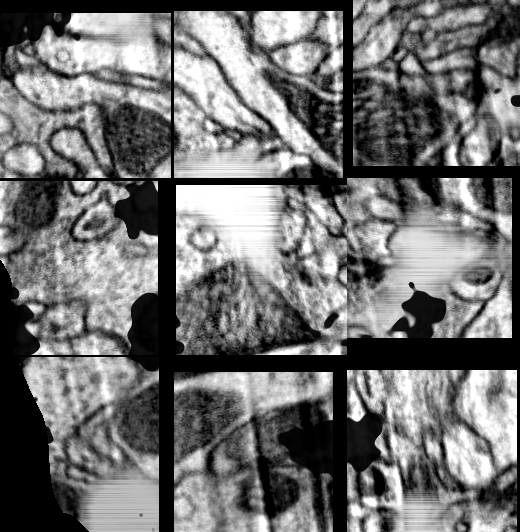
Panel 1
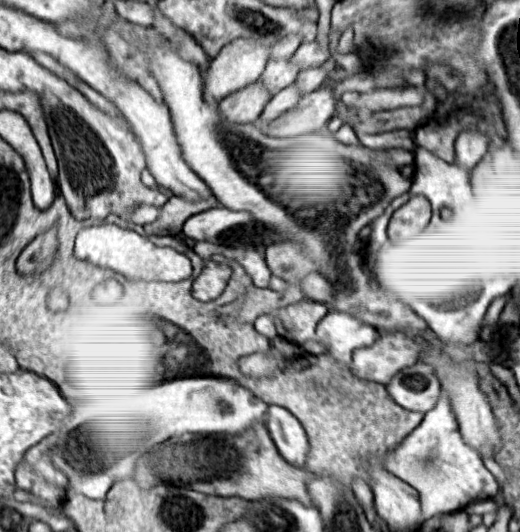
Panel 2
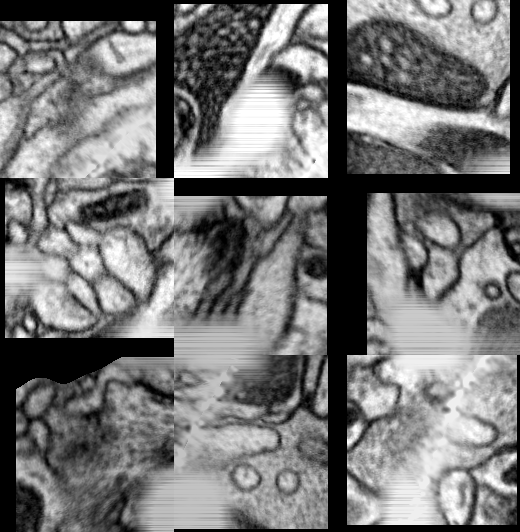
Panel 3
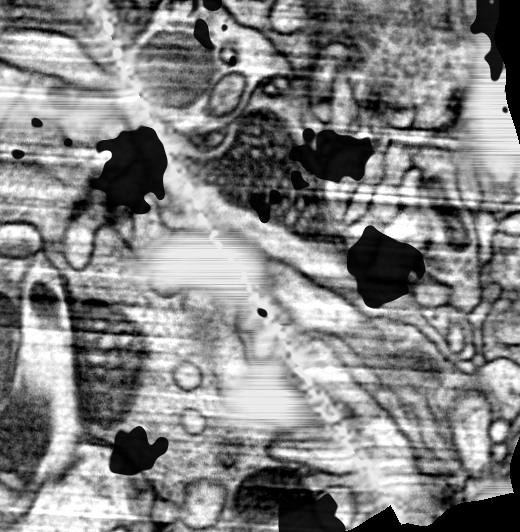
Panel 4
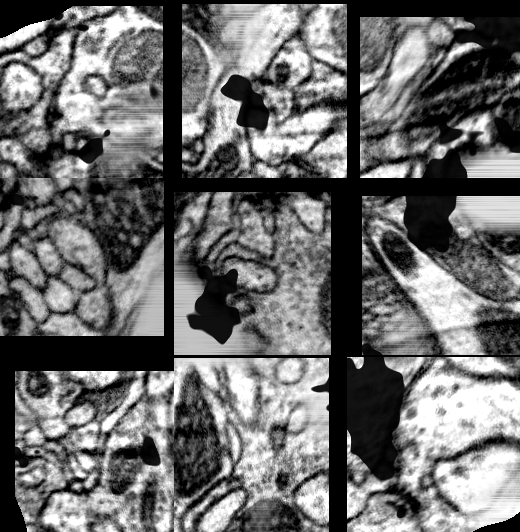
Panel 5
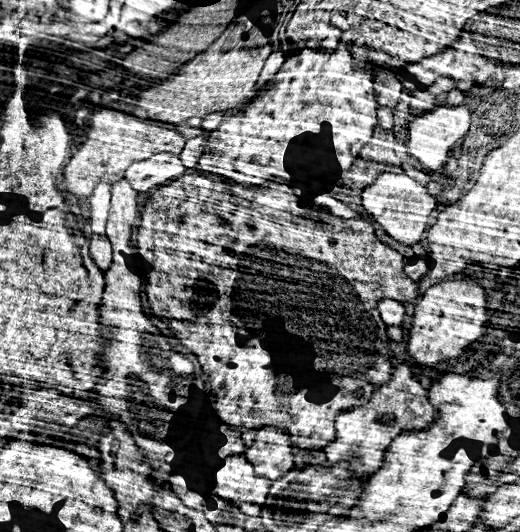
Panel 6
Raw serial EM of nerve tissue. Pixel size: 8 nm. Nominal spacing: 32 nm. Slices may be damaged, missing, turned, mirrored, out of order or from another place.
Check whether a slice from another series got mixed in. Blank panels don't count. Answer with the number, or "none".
6

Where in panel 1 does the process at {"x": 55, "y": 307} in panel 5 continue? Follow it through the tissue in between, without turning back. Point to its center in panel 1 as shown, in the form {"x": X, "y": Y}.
{"x": 332, "y": 31}

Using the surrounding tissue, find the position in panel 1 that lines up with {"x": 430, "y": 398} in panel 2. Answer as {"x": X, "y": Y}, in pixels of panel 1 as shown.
{"x": 491, "y": 288}

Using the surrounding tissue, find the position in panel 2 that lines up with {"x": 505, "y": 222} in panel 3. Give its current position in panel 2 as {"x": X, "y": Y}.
{"x": 407, "y": 142}

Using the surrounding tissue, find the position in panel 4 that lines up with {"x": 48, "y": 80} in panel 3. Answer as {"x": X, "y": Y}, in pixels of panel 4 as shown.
{"x": 440, "y": 344}

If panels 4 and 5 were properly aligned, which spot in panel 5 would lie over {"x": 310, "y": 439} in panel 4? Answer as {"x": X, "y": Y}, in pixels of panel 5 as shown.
{"x": 218, "y": 497}

